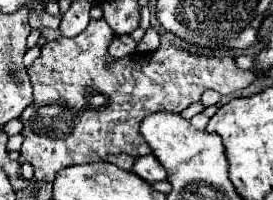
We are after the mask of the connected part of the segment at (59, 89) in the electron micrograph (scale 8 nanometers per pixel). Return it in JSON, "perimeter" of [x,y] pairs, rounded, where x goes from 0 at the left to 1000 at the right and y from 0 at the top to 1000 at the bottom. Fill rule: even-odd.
{"perimeter":[[[377,95],[333,105],[282,185],[216,185],[201,205],[172,205],[150,235],[150,275],[121,305],[121,335],[99,345],[121,415],[121,515],[70,585],[92,685],[77,785],[128,835],[136,905],[194,905],[209,855],[231,835],[377,805],[407,765],[465,765],[487,785],[546,775],[546,725],[509,665],[509,615],[531,575],[590,555],[597,535],[619,535],[634,565],[663,565],[685,525],[722,515],[751,445],[788,445],[810,475],[839,475],[905,435],[941,385],[927,345],[868,345],[853,285],[714,285],[670,245],[634,235],[604,185],[590,185],[590,225],[560,265],[487,265],[443,295],[414,295],[392,265],[407,205],[407,135]]]}

